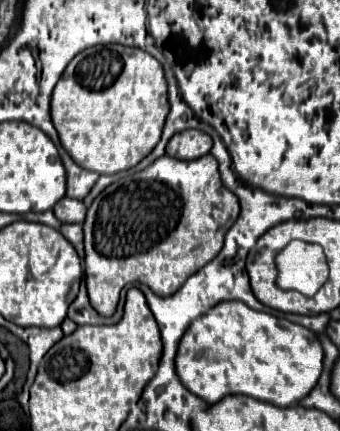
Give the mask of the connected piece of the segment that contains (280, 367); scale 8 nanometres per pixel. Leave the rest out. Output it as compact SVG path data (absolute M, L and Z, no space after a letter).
M238 300L220 302L208 314L194 320L192 326L186 330L184 338L180 340L176 356L176 370L182 384L208 404L216 404L228 394L246 394L282 408L294 406L302 398L306 398L318 384L322 368L324 350L318 336L312 330L288 322L286 318L276 318L268 312L256 312Z

